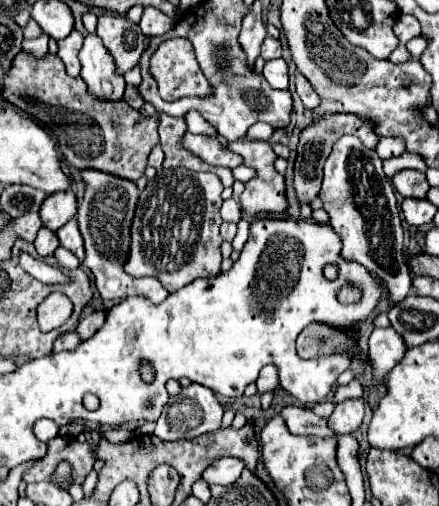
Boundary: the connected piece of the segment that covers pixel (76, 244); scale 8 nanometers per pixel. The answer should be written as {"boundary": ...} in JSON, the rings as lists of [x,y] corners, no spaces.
{"boundary":[[[72,218],[72,222],[66,222],[60,230],[56,230],[56,236],[60,240],[60,246],[74,252],[80,260],[84,258],[84,244],[82,244],[82,236],[80,236],[80,230],[78,230],[78,224],[74,218]]]}

